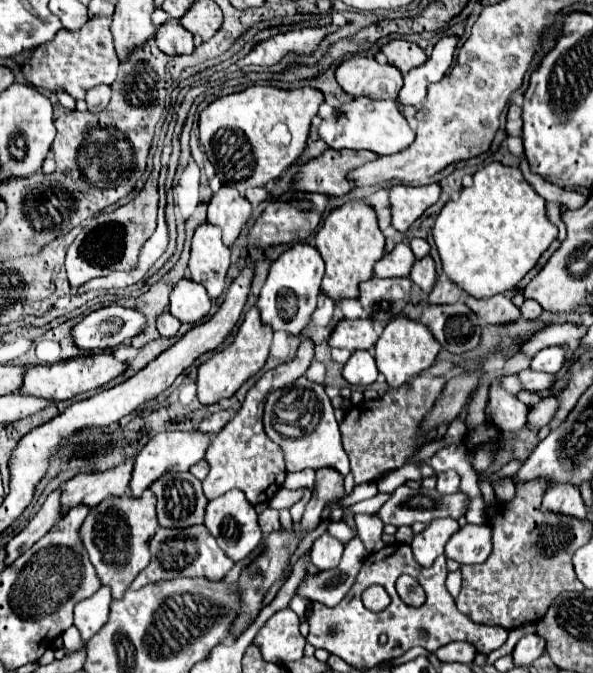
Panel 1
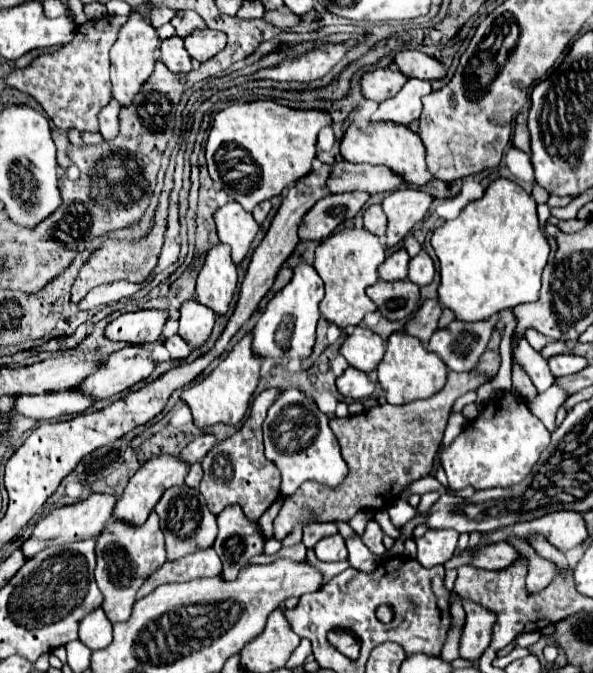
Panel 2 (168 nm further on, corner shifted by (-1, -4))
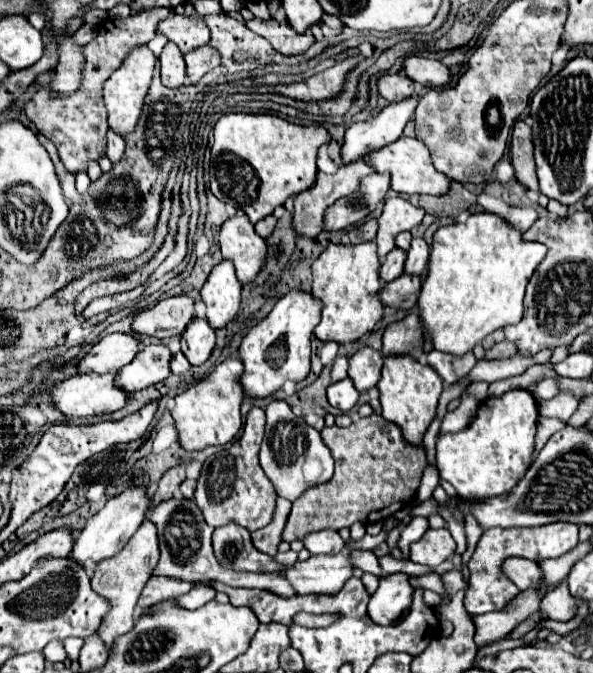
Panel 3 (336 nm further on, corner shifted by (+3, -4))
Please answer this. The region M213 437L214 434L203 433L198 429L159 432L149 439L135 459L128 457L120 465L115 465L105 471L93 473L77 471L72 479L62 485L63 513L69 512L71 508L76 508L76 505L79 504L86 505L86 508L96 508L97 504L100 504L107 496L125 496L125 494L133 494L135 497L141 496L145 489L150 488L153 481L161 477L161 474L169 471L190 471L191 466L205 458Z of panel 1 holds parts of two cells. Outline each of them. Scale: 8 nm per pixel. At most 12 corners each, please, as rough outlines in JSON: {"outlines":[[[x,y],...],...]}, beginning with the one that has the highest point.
{"outlines":[[[169,430],[134,459],[130,494],[205,458],[214,434]],[[134,457],[62,485],[63,513],[130,494]]]}

